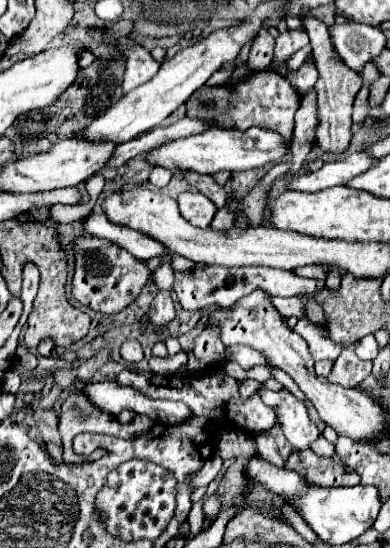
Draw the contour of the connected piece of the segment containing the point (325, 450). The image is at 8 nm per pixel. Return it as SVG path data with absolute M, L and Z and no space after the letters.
M321 435L321 439L317 439L315 443L311 443L311 449L313 449L317 455L321 455L321 457L333 457L333 455L335 455L335 445L329 443L323 435Z

